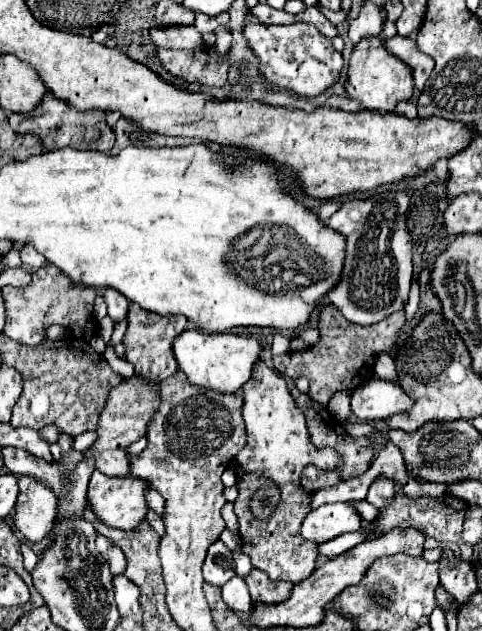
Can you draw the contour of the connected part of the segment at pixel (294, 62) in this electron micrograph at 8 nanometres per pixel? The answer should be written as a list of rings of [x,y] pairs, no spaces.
[[[248,17],[248,23],[244,27],[244,37],[250,45],[250,49],[256,53],[260,63],[260,73],[266,77],[268,83],[290,89],[298,95],[316,97],[324,93],[328,87],[332,87],[340,71],[344,67],[342,55],[334,49],[332,39],[324,37],[316,27],[308,23],[292,23],[292,25],[260,25],[252,17]]]

